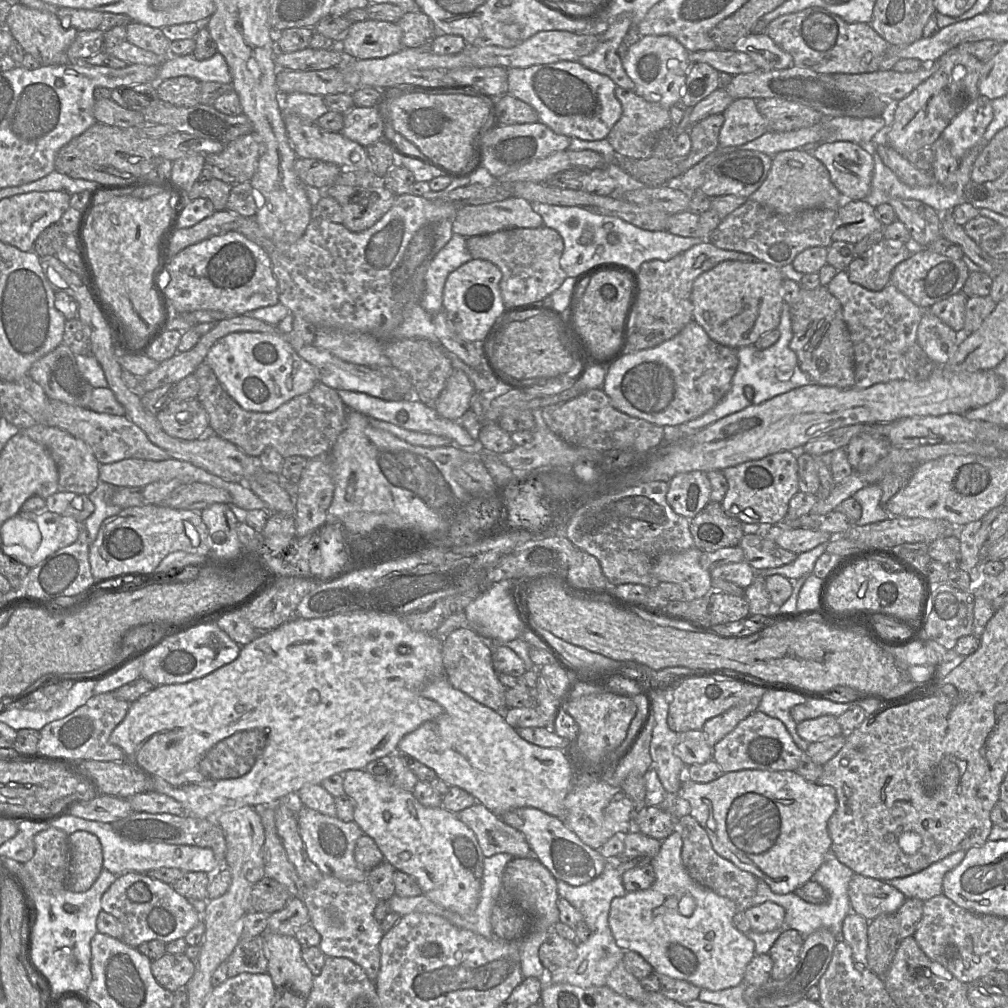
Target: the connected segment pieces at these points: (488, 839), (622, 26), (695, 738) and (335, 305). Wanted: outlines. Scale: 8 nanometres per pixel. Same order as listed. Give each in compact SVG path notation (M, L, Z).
M476 802L456 814L476 835L485 857L508 853L513 857L532 856L523 833L507 825L500 816Z
M622 13L613 18L608 29L599 36L596 49L578 62L599 74L608 76L618 87L635 92L635 84L627 75L617 49L632 25L630 15Z
M690 730L677 734L674 753L688 767L712 759L713 747L707 743L702 730Z
M413 193L395 195L395 201L385 215L372 227L352 232L342 223L313 217L305 233L295 243L275 243L265 236L255 217L245 217L237 232L261 246L268 254L278 284L279 302L293 316L300 316L316 328L337 328L368 333L379 340L394 339L394 330L408 316L409 310L420 304L425 290L427 267L453 235L452 225L461 204L433 201Z

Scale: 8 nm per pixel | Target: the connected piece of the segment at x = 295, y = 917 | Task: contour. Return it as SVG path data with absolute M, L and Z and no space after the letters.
M292 896L283 909L271 913L268 930L278 934L295 936L301 926L310 922L304 902L299 896Z

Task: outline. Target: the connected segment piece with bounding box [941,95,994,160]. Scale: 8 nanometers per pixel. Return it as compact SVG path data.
M979 95L952 119L941 137L949 144L953 157L960 160L971 148L982 143L993 116L991 100Z

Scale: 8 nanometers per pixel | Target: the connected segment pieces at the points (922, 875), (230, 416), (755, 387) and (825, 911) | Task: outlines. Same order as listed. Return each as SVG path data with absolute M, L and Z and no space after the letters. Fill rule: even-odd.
M957 851L918 873L883 881L894 886L907 899L916 898L925 902L943 894L943 879L945 874L959 865L964 856L965 851Z
M202 362L193 372L199 383L197 399L207 412L210 431L233 443L246 454L258 457L266 448L273 448L283 458L303 456L307 459L328 455L336 439L345 428L346 406L337 391L318 381L308 392L296 396L272 412L253 412L243 409L225 390L213 370Z
M785 302L782 306L778 330L780 337L777 342L764 350L757 349L755 345L737 349L738 366L732 378L731 388L727 394L705 414L678 425L676 430L668 433L667 438L673 436L676 436L675 439L681 438L686 433L694 433L748 406L761 404L792 389L810 384L811 381L808 375L800 369L796 353L789 346L793 332L790 319L790 305Z
M832 851L826 854L821 866L814 873L813 879L817 881L828 893L828 899L822 904L813 904L801 899L795 892L778 894L773 892L762 879L758 880L756 893L751 900L751 907L766 901L772 901L785 910L783 931L793 929L798 931L804 938L819 929L827 929L837 939L842 938L842 924L845 917L851 912L849 899L849 883L855 873L841 863Z

